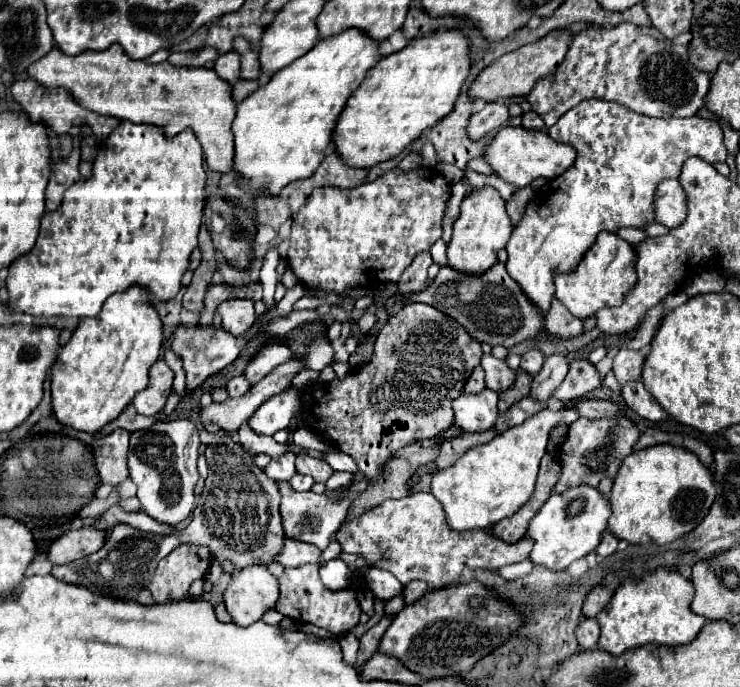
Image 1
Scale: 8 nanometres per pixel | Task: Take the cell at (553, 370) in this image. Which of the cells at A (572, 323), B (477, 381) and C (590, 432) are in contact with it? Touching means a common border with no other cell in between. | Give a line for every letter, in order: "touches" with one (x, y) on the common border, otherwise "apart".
A: apart
B: apart
C: apart

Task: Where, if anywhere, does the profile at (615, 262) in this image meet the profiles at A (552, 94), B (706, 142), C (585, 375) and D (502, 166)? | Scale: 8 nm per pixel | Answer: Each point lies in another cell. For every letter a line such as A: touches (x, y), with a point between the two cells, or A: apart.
A: apart
B: touches (578, 262)
C: apart
D: apart

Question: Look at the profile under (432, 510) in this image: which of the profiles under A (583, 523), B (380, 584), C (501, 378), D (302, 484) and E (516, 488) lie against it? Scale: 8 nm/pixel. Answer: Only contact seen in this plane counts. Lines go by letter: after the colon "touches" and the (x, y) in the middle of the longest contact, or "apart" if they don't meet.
A: touches (533, 544)
B: touches (388, 570)
C: apart
D: apart
E: touches (446, 518)

